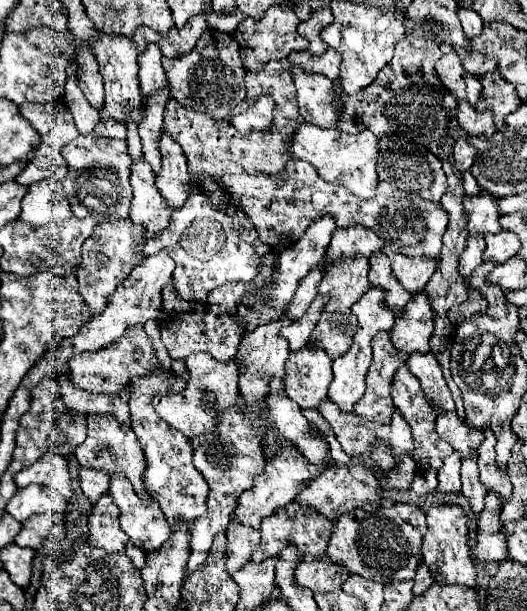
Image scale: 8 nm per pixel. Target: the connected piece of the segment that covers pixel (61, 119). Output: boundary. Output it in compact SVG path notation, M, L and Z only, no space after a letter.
M23 103L19 107L19 113L23 119L27 119L31 123L31 127L41 135L41 143L39 147L33 151L33 159L27 163L27 167L17 175L17 183L21 185L31 185L35 181L41 181L45 177L51 177L51 179L57 179L61 181L67 173L67 165L65 165L65 159L61 155L61 149L65 147L65 143L73 141L79 133L77 133L77 127L75 127L75 121L73 121L73 115L69 113L69 109L55 109L53 103Z

